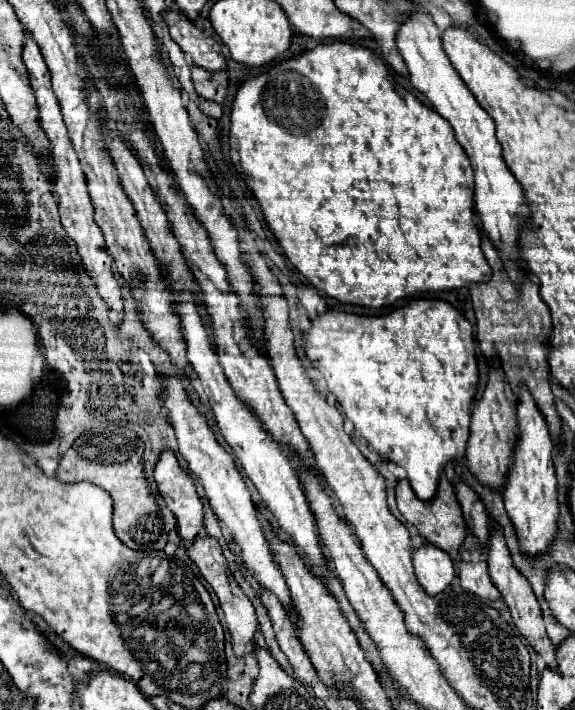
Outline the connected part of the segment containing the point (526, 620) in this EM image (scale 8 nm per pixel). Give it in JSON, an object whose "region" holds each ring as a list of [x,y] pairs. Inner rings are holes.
{"region":[[[492,525],[492,535],[490,535],[490,541],[488,541],[488,573],[490,573],[490,579],[492,583],[498,587],[498,591],[502,593],[504,601],[508,603],[508,609],[510,609],[510,615],[512,615],[512,621],[514,625],[518,627],[518,631],[522,633],[522,637],[530,643],[530,647],[544,659],[546,667],[548,669],[558,669],[556,665],[556,647],[552,645],[552,641],[548,639],[546,635],[546,629],[544,629],[544,619],[542,619],[542,611],[540,611],[540,605],[530,589],[530,583],[516,571],[516,567],[512,565],[512,557],[510,557],[510,551],[506,547],[506,541],[504,541],[504,535],[502,531]]]}

